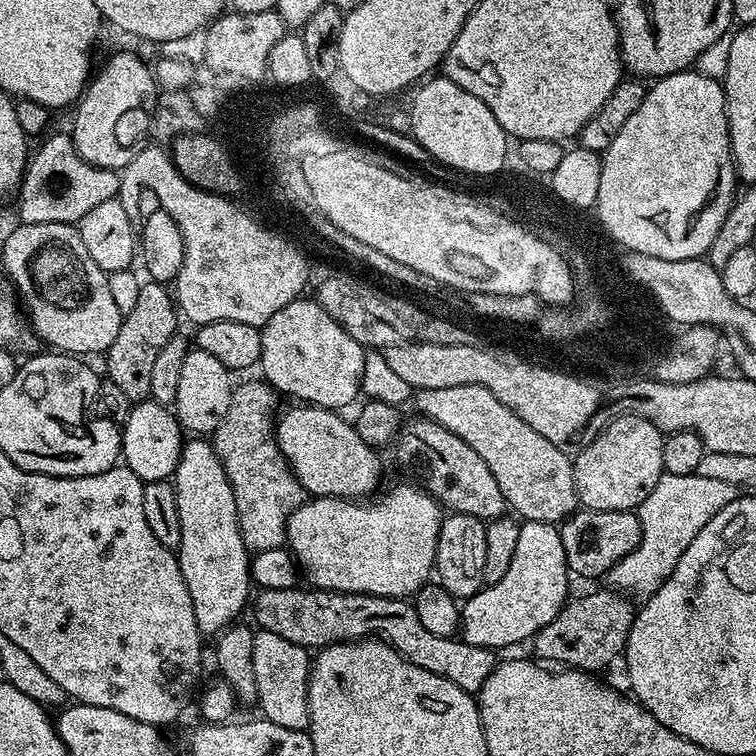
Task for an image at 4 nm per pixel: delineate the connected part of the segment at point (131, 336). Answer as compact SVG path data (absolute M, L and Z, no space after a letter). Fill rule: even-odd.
M155 282L141 283L134 310L124 313L118 338L114 338L106 353L107 379L112 380L114 386L119 386L122 394L126 394L126 398L133 402L149 399L150 370L154 367L154 358L158 358L158 350L166 346L170 337L177 335L176 316L178 320L178 305L173 293L165 285Z

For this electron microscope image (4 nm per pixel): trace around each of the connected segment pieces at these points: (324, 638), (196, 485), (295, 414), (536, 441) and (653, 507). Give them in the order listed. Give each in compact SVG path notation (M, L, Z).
M311 586L270 590L261 588L255 593L256 620L270 634L279 634L286 642L294 642L309 650L329 648L331 644L346 644L354 640L375 638L389 644L414 666L462 686L476 694L490 678L498 663L497 653L486 646L470 646L456 636L430 634L418 619L415 603L395 596L371 596L361 592L325 592Z
M192 438L187 441L180 455L180 461L176 467L176 475L174 483L176 485L176 497L178 498L178 522L182 522L182 538L178 549L178 559L180 569L182 570L182 578L186 582L186 590L190 590L190 602L194 602L194 618L198 622L198 630L205 637L212 638L224 631L233 622L241 619L240 611L244 608L244 603L249 603L250 592L248 596L248 588L250 589L250 553L244 544L244 539L240 533L240 523L238 522L238 510L234 506L234 490L230 486L230 478L226 478L226 470L222 466L222 462L218 458L215 447L211 443L208 444L204 438Z
M292 406L279 413L276 422L276 445L292 467L309 497L343 496L368 498L380 484L380 456L358 434L351 419L343 420L339 411L315 406Z
M445 386L439 390L419 390L414 396L415 404L420 411L417 413L423 419L438 422L443 428L450 430L450 434L458 434L458 438L462 438L462 442L471 446L480 455L482 462L490 466L490 474L494 474L502 490L505 505L517 517L559 525L577 511L574 470L569 453L554 446L554 442L546 442L546 438L542 438L538 430L530 430L530 426L522 422L522 418L518 418L514 410L502 406L502 402L498 402L498 398L494 398L494 394L486 390L486 386Z
M665 472L658 478L658 486L646 494L640 503L638 515L642 526L642 538L633 552L622 558L608 571L607 587L629 597L647 598L653 596L670 578L678 558L686 551L686 546L694 542L694 534L730 502L734 502L738 488L730 482L713 478L702 478L694 472L690 474L670 474Z

